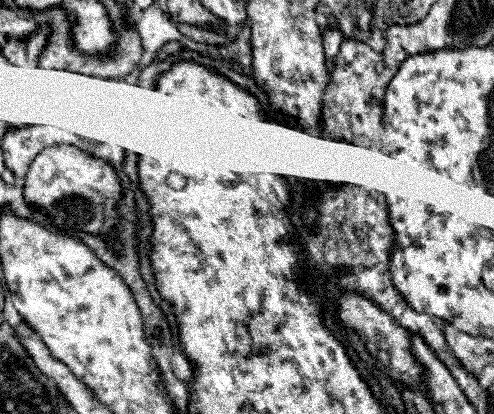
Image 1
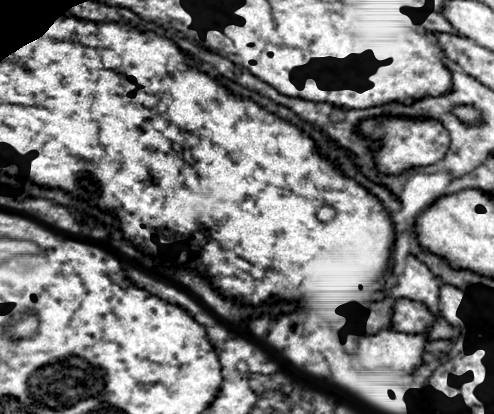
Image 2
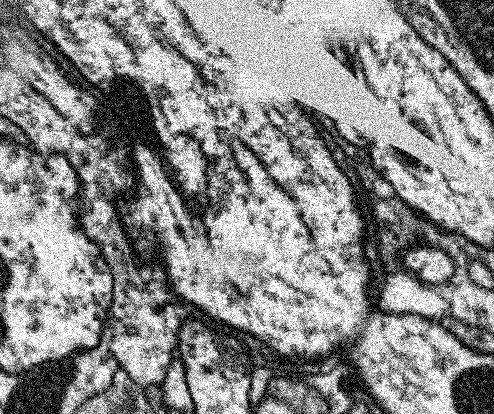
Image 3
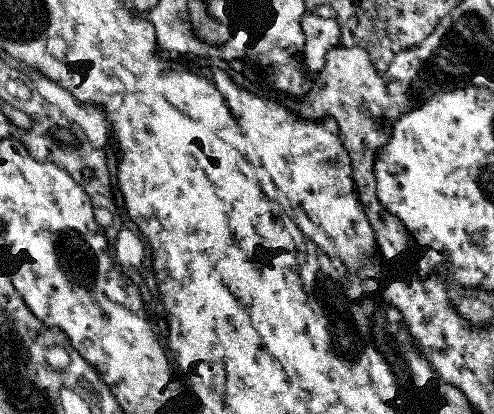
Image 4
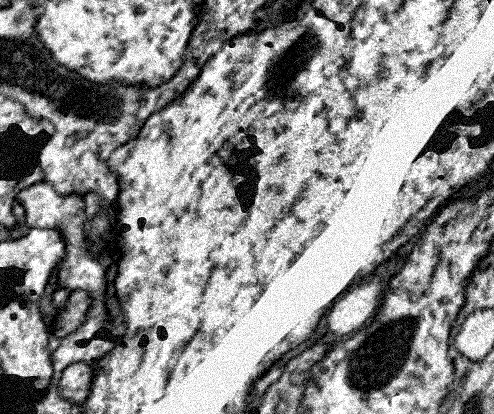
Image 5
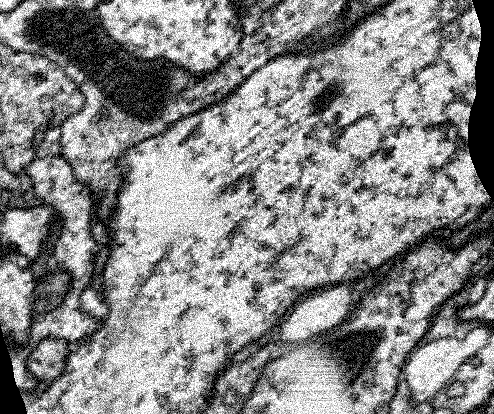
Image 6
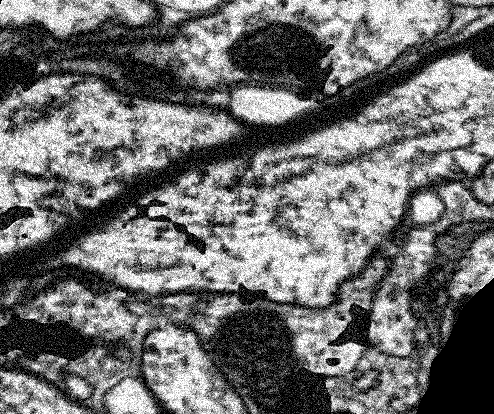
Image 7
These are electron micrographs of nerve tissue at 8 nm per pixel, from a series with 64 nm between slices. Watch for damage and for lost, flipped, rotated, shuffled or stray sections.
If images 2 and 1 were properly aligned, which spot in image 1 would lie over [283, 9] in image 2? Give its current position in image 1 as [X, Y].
[76, 355]

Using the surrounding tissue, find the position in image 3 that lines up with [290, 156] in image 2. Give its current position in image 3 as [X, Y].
[318, 192]

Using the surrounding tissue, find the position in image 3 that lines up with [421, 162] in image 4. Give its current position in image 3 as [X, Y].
[64, 285]

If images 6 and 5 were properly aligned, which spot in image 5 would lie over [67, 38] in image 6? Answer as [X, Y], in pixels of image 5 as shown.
[21, 64]

